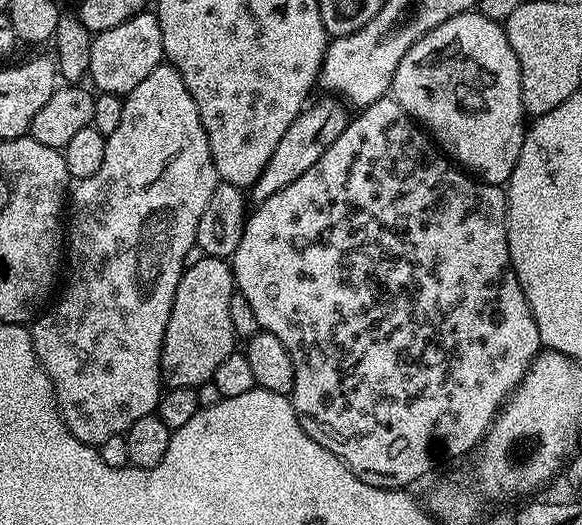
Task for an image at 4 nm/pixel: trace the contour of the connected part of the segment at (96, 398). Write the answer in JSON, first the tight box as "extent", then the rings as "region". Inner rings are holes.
{"extent":[30,62,221,446],"region":[[[166,62],[157,65],[153,70],[153,74],[149,74],[149,78],[143,79],[138,86],[133,86],[133,90],[129,95],[123,97],[123,109],[121,110],[121,123],[118,124],[117,130],[113,130],[113,134],[107,137],[107,145],[105,146],[105,162],[101,162],[101,170],[97,170],[97,174],[93,174],[93,178],[85,178],[78,181],[70,189],[69,192],[69,219],[65,224],[65,280],[67,276],[67,285],[58,293],[57,299],[46,310],[40,311],[30,325],[31,341],[33,342],[33,350],[37,354],[37,358],[41,362],[41,366],[45,370],[45,374],[51,379],[51,385],[55,391],[55,397],[59,403],[59,412],[63,415],[63,420],[67,424],[67,429],[73,433],[77,439],[92,446],[98,446],[105,443],[108,438],[114,436],[122,436],[129,430],[129,426],[133,426],[133,422],[137,422],[137,418],[145,418],[152,415],[158,409],[159,397],[164,391],[163,375],[159,367],[161,366],[163,339],[165,338],[166,327],[169,326],[169,316],[173,310],[174,298],[177,294],[177,282],[183,277],[183,263],[185,262],[185,254],[189,248],[195,246],[195,235],[197,234],[197,222],[201,222],[201,213],[205,210],[205,205],[209,202],[209,197],[213,195],[215,187],[221,183],[217,170],[213,166],[213,154],[209,150],[209,138],[205,134],[205,126],[201,126],[201,114],[197,114],[197,102],[193,102],[193,94],[189,94],[189,90],[185,86],[185,82],[181,78],[181,74],[171,64]]]}

